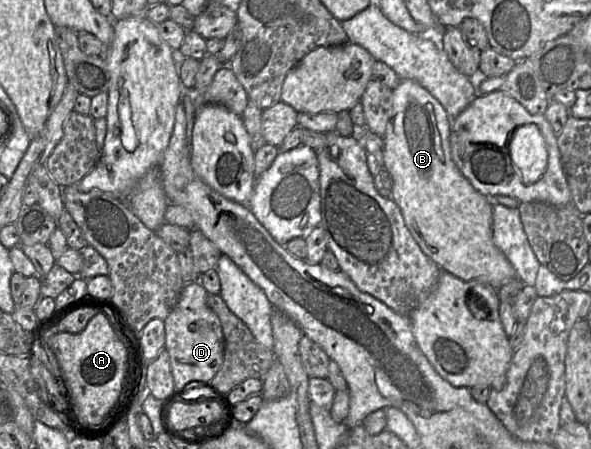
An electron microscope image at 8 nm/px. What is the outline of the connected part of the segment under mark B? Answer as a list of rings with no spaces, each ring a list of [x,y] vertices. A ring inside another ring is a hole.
[[[401,79],[398,86],[393,90],[393,105],[391,118],[387,124],[386,132],[383,136],[384,140],[384,165],[383,169],[387,170],[392,177],[393,186],[391,198],[399,207],[404,222],[412,237],[419,245],[421,250],[431,258],[443,271],[458,277],[463,281],[481,280],[488,282],[494,287],[499,288],[504,282],[511,280],[516,276],[516,271],[502,253],[502,251],[495,245],[492,236],[492,204],[489,198],[476,191],[471,183],[462,175],[457,168],[451,156],[450,148],[450,132],[451,132],[451,119],[440,104],[440,102],[431,95],[419,83],[410,79]]]

